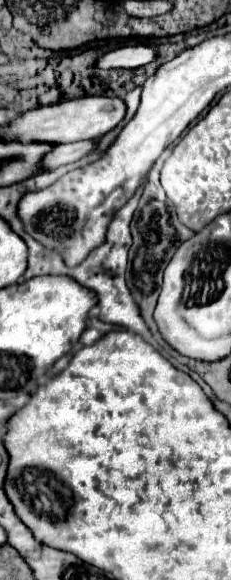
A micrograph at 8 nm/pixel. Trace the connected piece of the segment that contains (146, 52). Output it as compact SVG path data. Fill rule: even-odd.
M126 45L108 51L106 55L98 57L98 69L136 69L150 63L156 57L152 45Z

